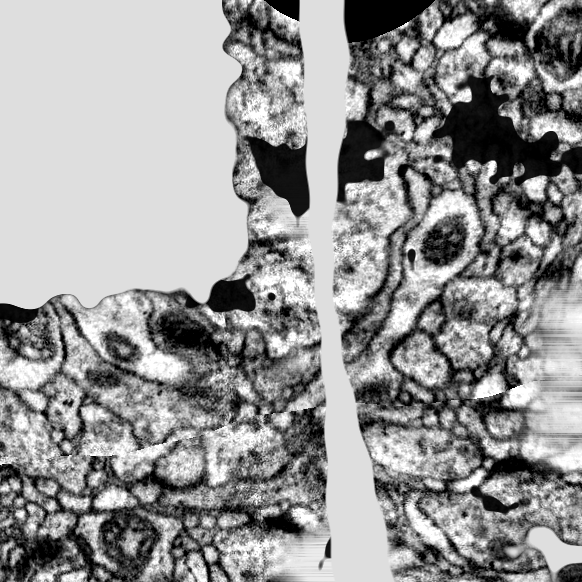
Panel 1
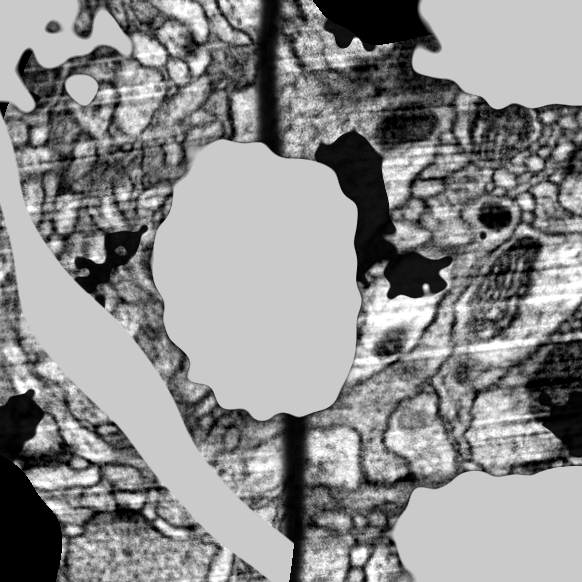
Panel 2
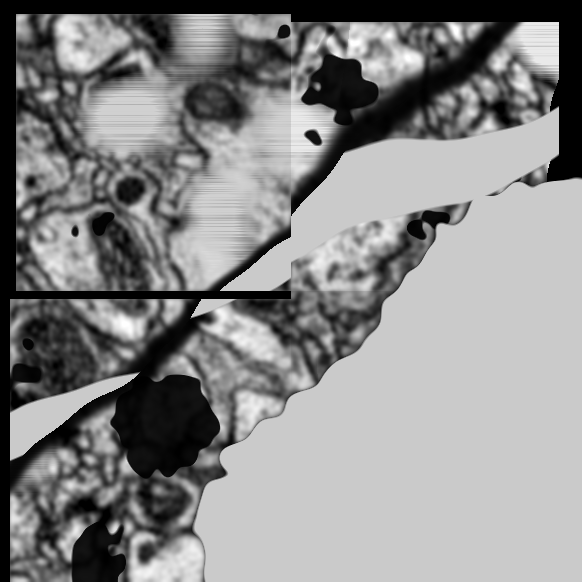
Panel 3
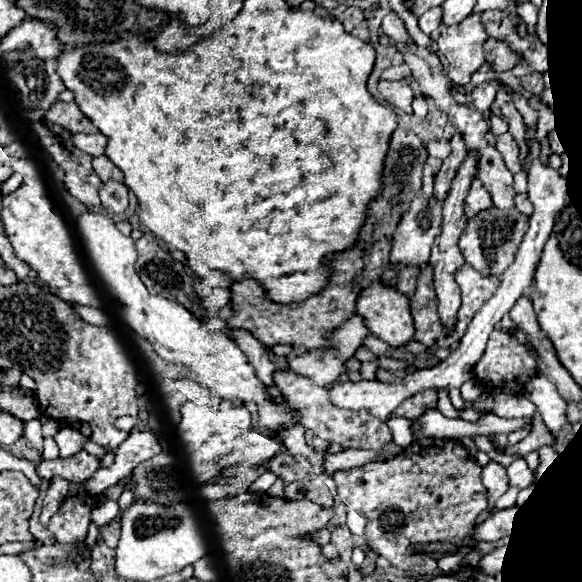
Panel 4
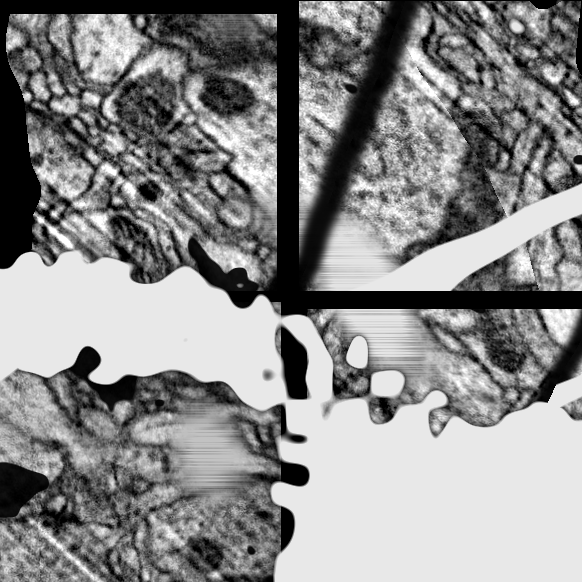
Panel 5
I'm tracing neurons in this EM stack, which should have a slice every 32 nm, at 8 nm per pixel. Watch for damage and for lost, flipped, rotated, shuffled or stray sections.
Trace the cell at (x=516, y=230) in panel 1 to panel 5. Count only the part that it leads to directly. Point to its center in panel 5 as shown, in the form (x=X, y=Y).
(x=557, y=167)

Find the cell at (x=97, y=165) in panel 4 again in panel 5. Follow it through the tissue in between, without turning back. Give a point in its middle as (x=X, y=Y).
(x=230, y=189)

